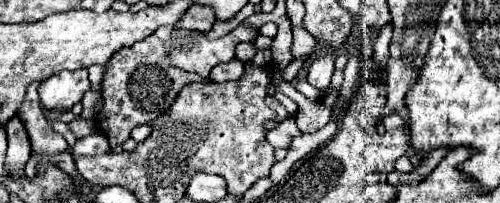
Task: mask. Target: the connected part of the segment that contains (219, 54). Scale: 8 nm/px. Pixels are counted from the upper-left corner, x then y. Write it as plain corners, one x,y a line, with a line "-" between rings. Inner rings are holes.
241,23
241,25
235,27
231,33
227,33
227,35
221,37
221,39
215,39
215,41
205,39
201,33
183,31
183,29
175,29
175,27
159,27
159,29
155,31
155,35
167,45
167,51
171,53
171,59
173,59
175,67
179,67
179,69
183,69
183,71
195,71
195,73
199,73
201,77
209,77
211,69
213,69
217,63
233,61
233,59
235,59
235,47
237,47
237,43
241,43
241,41
255,41
257,29
251,27
251,25
247,25
247,23

